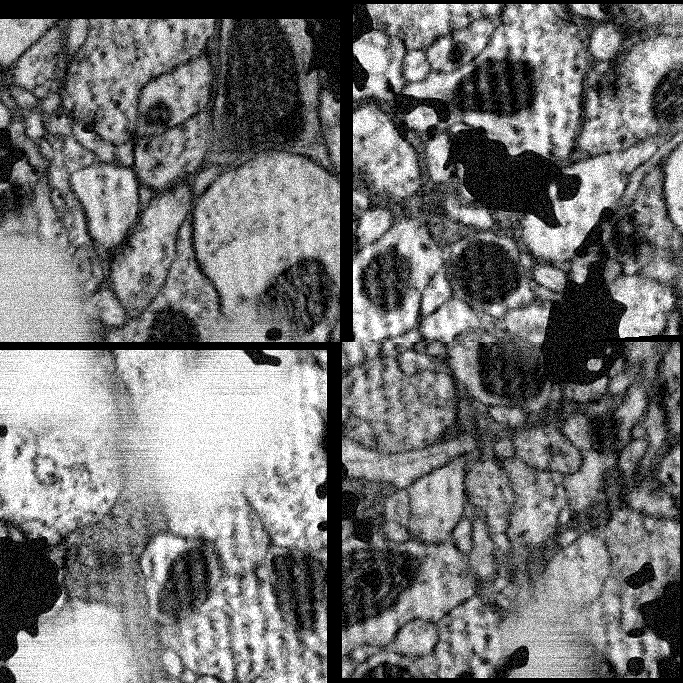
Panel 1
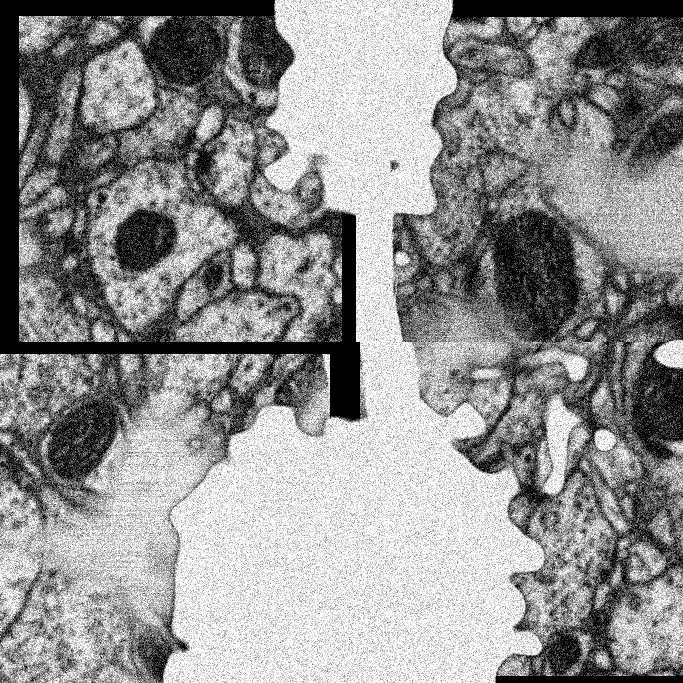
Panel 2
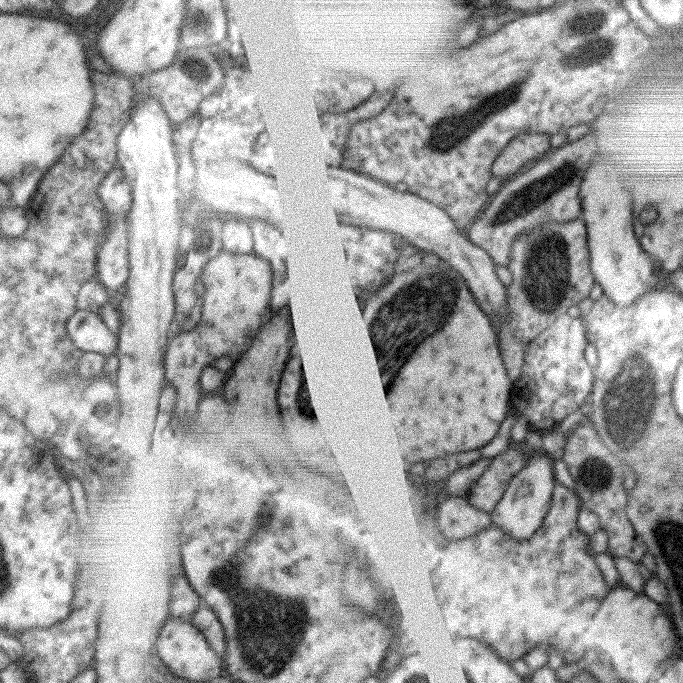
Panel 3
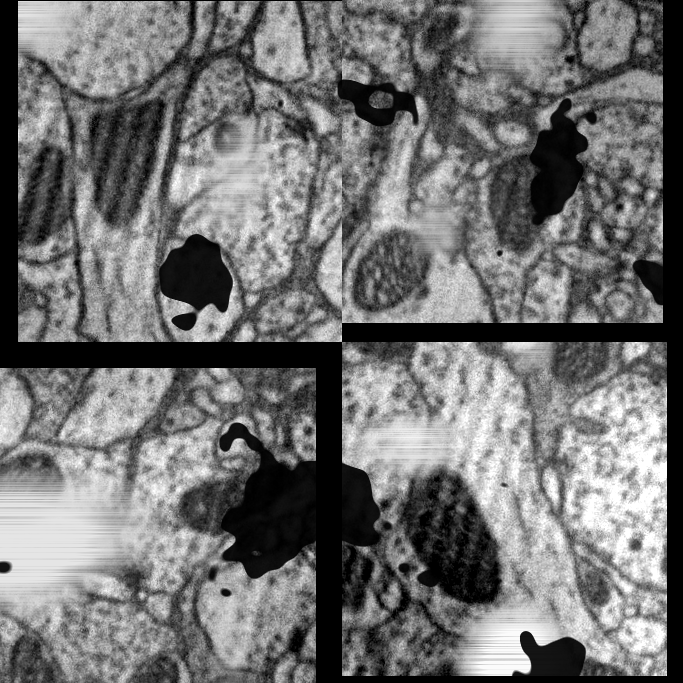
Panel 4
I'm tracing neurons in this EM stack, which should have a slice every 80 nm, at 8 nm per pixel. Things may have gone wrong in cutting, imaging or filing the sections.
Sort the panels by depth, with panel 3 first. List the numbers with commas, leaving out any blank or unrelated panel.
3, 2, 1, 4

